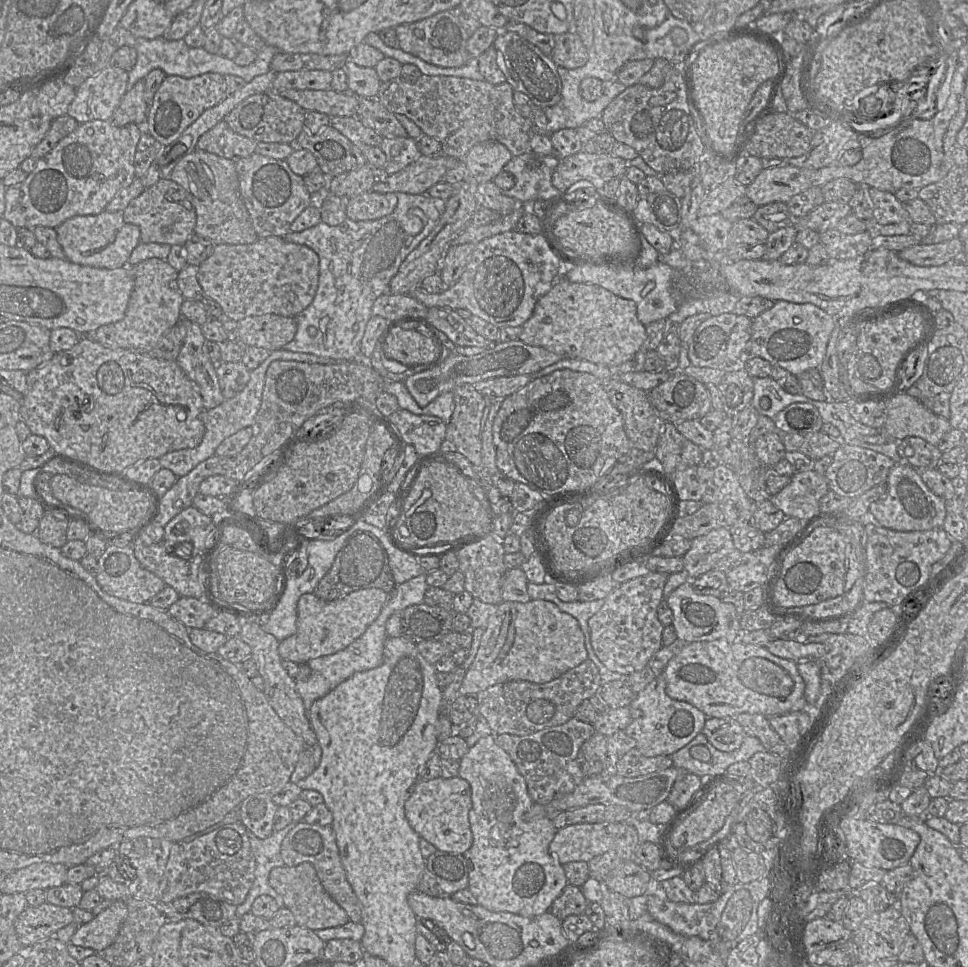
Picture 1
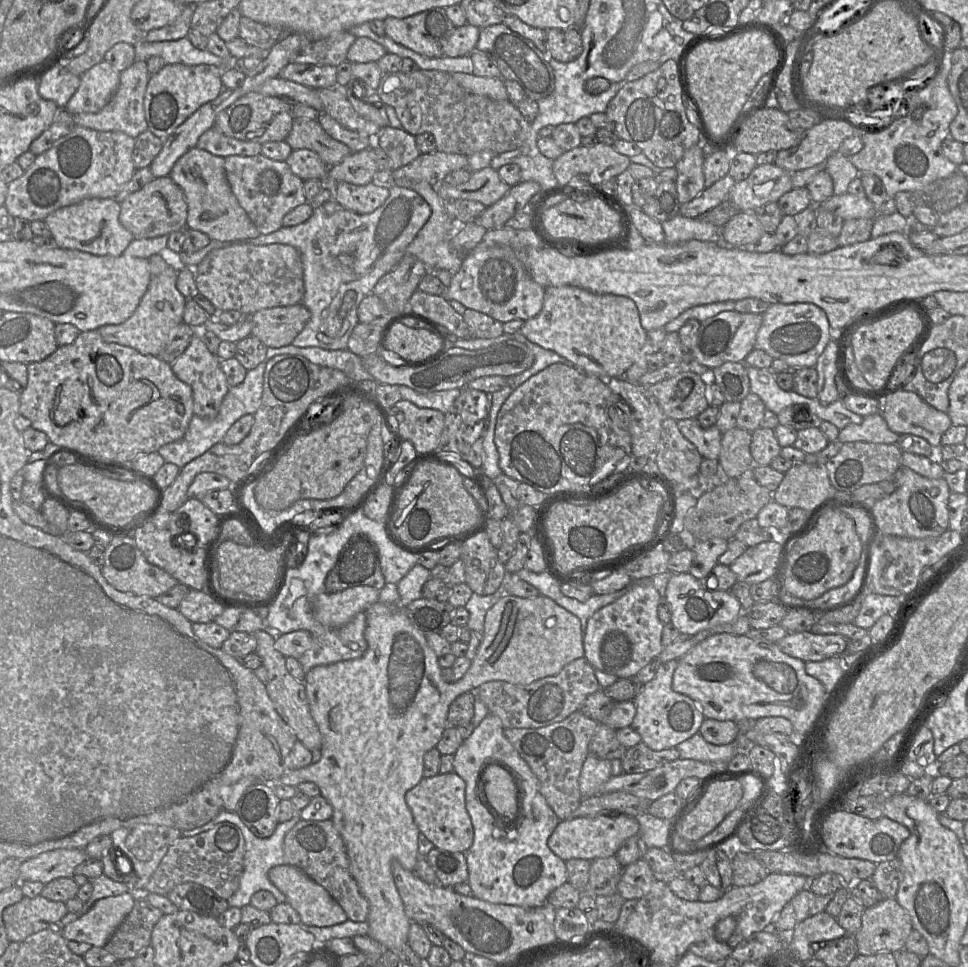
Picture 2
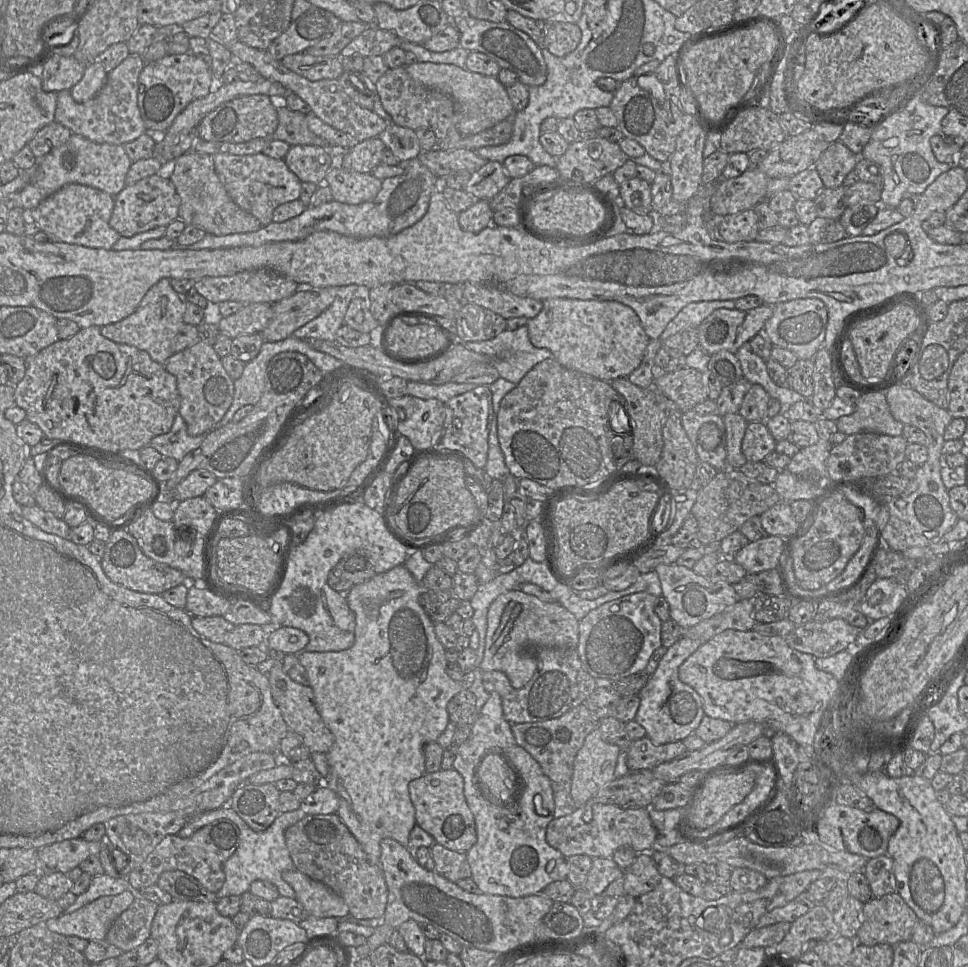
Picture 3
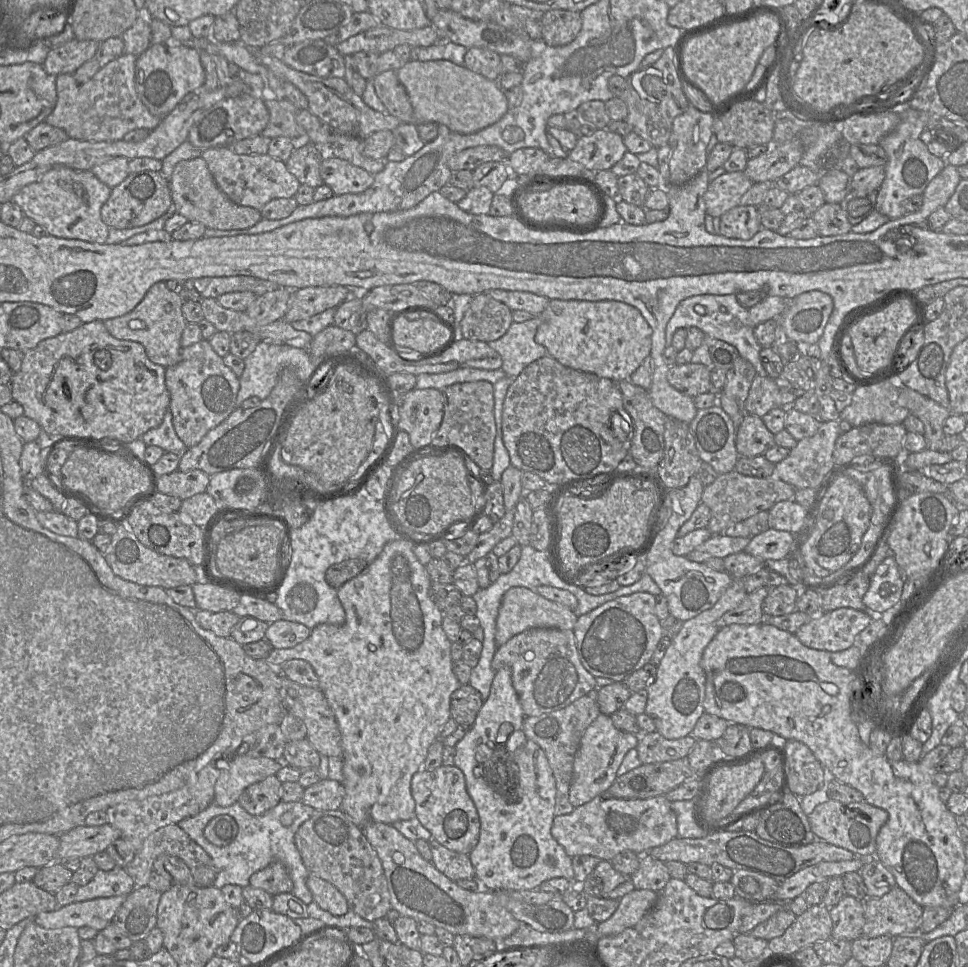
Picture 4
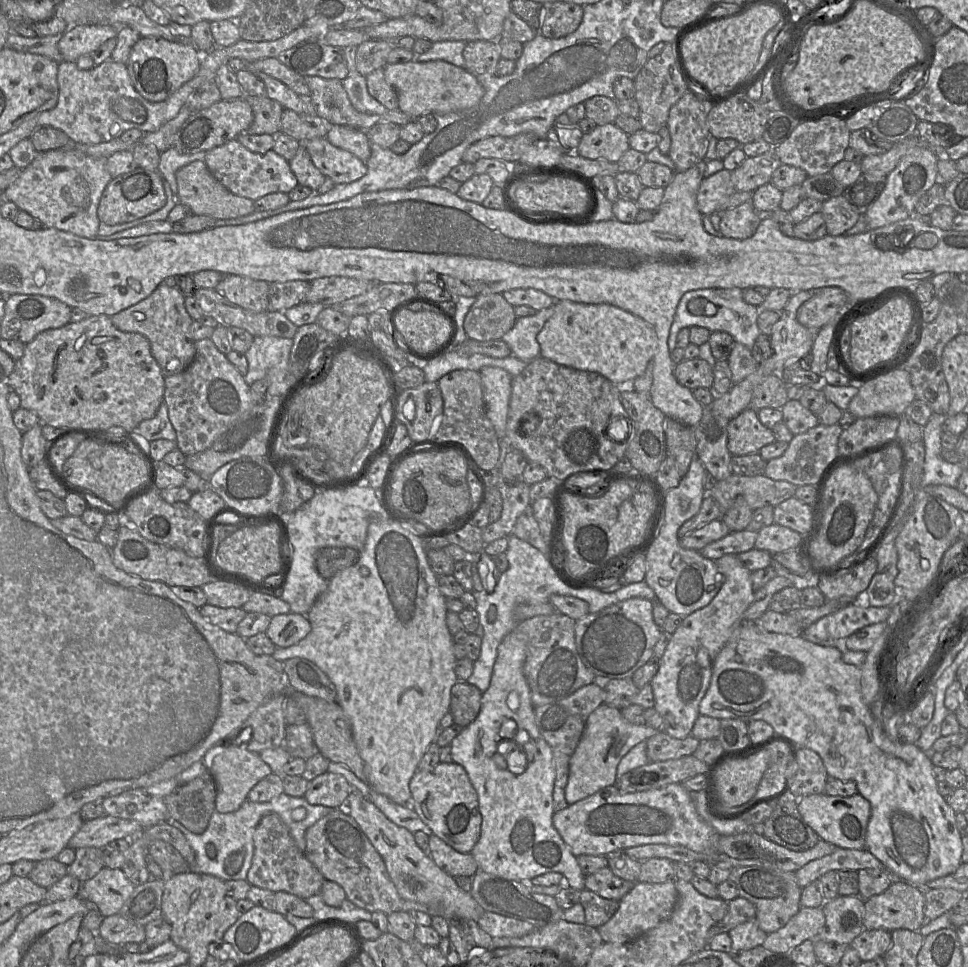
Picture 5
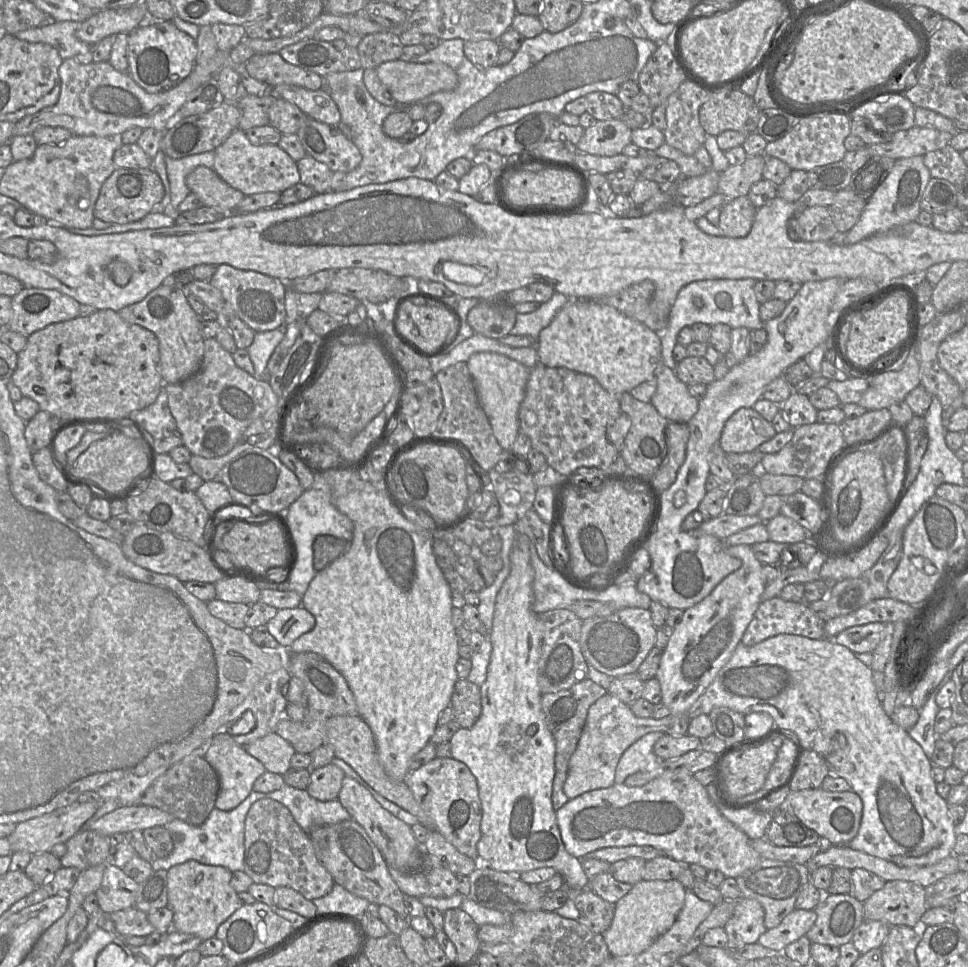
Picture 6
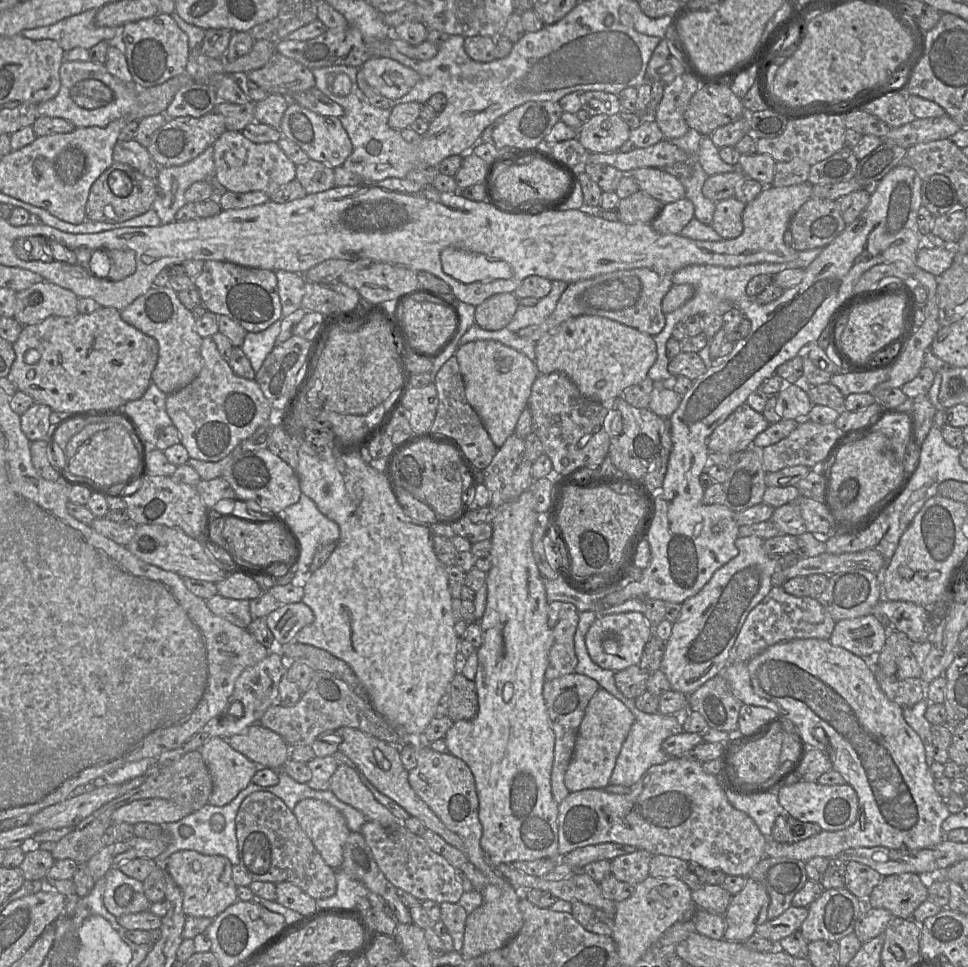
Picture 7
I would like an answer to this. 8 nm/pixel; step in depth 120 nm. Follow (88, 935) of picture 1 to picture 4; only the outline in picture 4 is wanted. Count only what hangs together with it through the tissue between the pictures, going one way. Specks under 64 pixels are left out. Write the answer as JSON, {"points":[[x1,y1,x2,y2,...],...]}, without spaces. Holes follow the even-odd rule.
{"points":[[119,895,73,902,50,912,39,913,33,922,46,929,88,926,101,931,112,923,115,913,126,898,127,895]]}

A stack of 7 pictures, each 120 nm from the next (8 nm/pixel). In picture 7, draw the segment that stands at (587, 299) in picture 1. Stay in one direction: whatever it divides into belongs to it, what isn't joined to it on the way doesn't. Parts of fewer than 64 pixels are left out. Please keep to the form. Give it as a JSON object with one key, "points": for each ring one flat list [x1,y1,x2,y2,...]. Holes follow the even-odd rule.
{"points":[[591,315,570,318,550,330,536,342,535,353,535,365,539,374,562,373,576,385,583,396,602,404,610,404,616,398,623,397,626,389,648,377,648,371,657,359,653,336,608,318]]}

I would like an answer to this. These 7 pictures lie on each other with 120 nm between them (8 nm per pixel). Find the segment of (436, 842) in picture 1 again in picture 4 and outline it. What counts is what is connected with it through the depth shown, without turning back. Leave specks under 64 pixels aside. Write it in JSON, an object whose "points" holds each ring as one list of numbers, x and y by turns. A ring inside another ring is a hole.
{"points":[[441,765,435,770,421,769,411,779,415,816,440,844,459,853,472,851,479,840,480,819,466,789,464,773,455,765]]}

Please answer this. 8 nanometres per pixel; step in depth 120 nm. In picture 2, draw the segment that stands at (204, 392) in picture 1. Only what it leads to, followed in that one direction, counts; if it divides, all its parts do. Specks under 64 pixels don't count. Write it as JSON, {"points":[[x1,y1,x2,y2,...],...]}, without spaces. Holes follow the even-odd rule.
{"points":[[197,330,186,350,170,364,174,374,192,388,194,415,203,419,215,418,230,387,220,367,219,358,203,342,201,330]]}

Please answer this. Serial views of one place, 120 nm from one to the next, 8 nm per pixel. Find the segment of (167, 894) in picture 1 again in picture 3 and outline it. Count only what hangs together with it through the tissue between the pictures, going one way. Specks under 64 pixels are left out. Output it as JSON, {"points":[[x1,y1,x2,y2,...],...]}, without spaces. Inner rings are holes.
{"points":[[219,819,202,827,189,838,167,835,148,855,145,861,133,869,127,879,130,889,139,892,157,884,160,875,166,871,180,870,197,879,207,890,217,893,225,882,224,863,239,845,239,830,227,819]]}

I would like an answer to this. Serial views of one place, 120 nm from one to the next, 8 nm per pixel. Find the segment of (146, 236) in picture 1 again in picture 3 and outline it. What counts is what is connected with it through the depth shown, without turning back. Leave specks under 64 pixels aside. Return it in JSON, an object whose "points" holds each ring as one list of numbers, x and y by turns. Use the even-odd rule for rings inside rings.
{"points":[[168,168,165,172,154,174,143,178,132,185,126,185,116,196,114,208,109,220,110,226,121,236,132,237,138,233,145,232,158,226,165,226,179,218,180,197,175,186,168,177]]}

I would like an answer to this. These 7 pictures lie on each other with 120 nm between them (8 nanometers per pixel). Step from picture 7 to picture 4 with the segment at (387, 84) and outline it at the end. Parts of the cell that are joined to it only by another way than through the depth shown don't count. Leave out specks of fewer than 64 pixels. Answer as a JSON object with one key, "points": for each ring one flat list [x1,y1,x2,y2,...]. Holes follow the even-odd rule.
{"points":[[448,60,408,61,397,71,399,81,405,87,413,108,415,125,432,122,445,125,450,131,459,134,473,134,499,121,507,112,508,104,497,81,491,81,464,66]]}

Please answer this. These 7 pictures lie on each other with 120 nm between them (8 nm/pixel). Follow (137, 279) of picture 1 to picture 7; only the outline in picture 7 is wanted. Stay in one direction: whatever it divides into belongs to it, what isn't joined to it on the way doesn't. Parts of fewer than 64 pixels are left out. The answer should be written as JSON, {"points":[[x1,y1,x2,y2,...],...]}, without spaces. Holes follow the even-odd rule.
{"points":[[151,287,121,310,127,324,154,338,159,345,158,360,152,372,152,382,165,394,171,394,191,383,202,369,201,345,195,319,169,287]]}

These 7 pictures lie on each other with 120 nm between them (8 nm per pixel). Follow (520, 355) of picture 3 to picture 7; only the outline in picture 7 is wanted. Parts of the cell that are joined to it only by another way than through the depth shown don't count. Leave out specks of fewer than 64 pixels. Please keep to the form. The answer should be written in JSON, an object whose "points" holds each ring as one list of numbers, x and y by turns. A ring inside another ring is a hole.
{"points":[[552,281,549,294,539,299,536,305,518,305,513,319,506,328,511,332,517,333,522,328,542,323,554,311,560,296,567,286,568,283,564,281]]}

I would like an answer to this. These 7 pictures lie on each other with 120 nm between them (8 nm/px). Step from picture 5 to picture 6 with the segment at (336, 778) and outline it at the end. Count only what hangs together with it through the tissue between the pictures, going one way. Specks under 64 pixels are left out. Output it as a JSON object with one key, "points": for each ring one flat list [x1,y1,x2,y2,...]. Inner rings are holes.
{"points":[[329,763,310,771,310,782,306,791,319,801,338,799,344,772,335,764]]}

